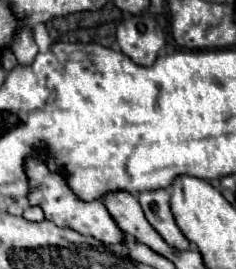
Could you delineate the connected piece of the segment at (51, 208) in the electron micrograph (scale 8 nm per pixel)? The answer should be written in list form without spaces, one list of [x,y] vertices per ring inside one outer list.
[[[26,159],[26,173],[30,179],[30,195],[28,201],[30,205],[38,205],[42,207],[44,215],[48,221],[54,221],[58,227],[68,227],[78,231],[80,235],[92,235],[94,239],[102,241],[104,245],[112,245],[124,239],[124,233],[120,231],[120,227],[116,225],[116,221],[110,217],[110,213],[106,211],[102,201],[80,201],[70,187],[66,185],[64,177],[58,173],[50,173],[46,163],[40,159]]]

